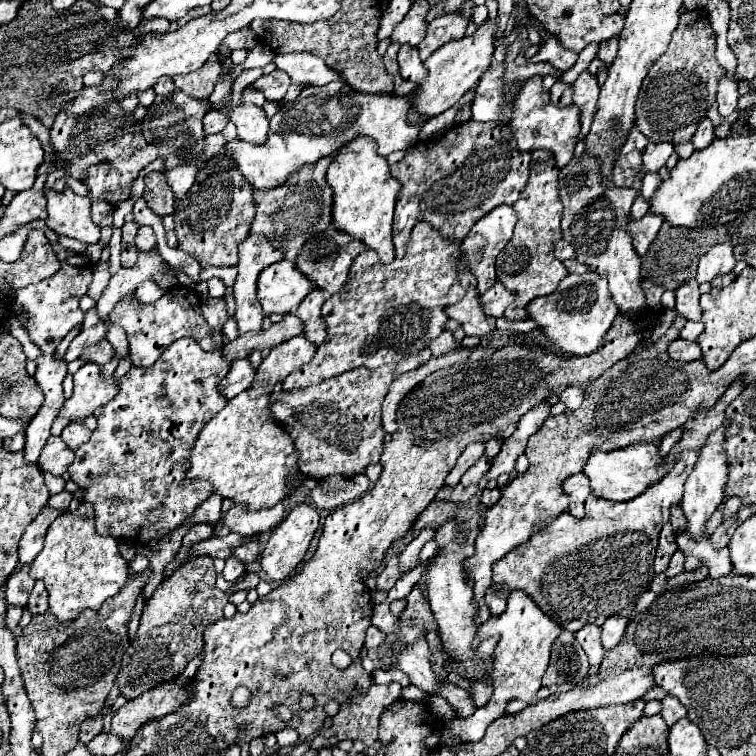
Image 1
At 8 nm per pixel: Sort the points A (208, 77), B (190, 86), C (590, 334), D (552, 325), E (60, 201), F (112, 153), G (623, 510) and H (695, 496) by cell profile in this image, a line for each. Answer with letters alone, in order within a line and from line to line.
A B
C D
E
F
G
H

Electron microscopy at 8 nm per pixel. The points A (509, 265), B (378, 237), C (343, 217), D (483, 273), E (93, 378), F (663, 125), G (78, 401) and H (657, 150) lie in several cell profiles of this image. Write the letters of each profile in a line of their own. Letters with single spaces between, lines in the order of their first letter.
A
B C
D
E G
F
H

